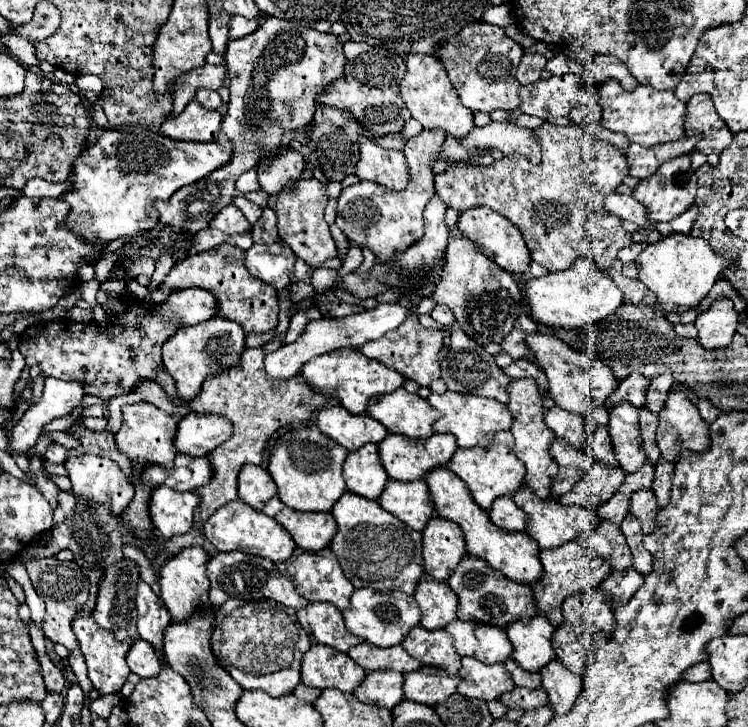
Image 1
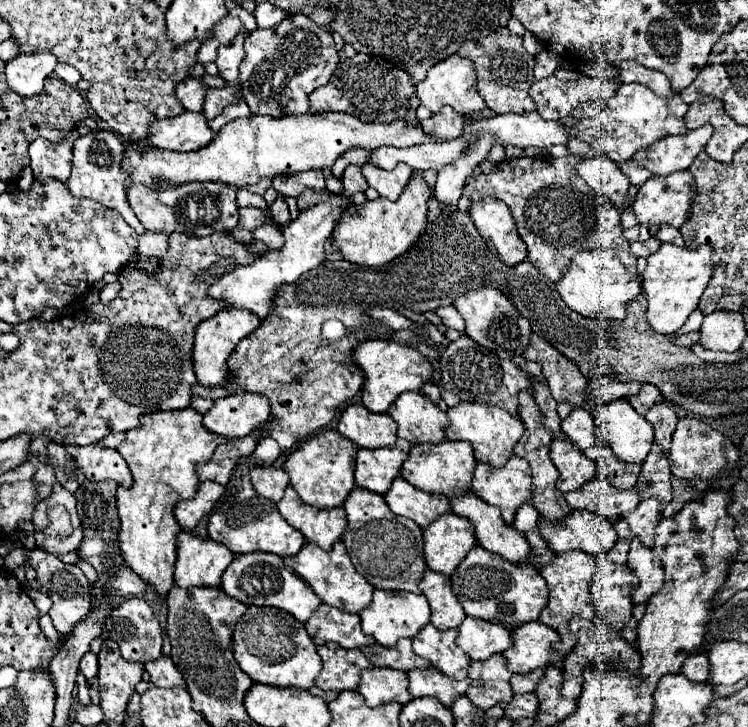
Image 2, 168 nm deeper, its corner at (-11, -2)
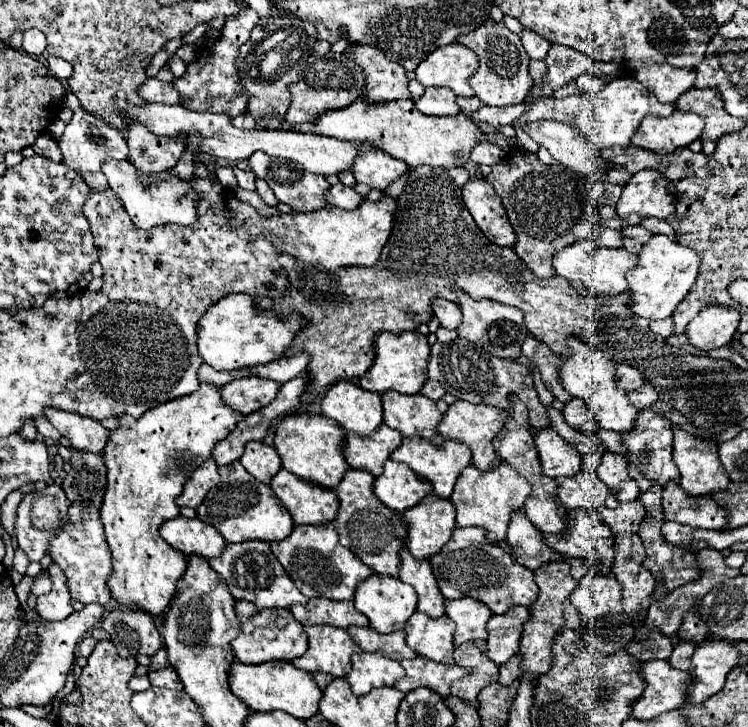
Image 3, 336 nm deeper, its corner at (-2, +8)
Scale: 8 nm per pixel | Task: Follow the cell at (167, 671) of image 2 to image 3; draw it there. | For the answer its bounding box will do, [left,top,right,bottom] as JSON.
[148,666,182,690]

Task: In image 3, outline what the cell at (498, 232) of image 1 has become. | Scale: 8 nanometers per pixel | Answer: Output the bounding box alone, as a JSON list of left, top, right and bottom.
[462,178,516,248]

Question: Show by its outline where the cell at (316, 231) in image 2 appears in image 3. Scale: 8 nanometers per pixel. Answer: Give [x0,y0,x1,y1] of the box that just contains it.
[324,182,362,210]

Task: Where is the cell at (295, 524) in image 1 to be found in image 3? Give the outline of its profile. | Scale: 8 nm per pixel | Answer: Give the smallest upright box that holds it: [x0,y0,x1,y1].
[270,470,338,524]

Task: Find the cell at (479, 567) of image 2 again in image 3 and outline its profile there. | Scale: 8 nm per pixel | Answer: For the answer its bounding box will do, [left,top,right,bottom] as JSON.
[430,528,538,614]

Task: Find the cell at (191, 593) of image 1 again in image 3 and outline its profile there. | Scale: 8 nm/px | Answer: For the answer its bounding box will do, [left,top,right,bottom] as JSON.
[160,518,226,560]

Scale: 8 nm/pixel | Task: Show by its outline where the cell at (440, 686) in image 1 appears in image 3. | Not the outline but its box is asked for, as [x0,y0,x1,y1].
[394,656,466,698]

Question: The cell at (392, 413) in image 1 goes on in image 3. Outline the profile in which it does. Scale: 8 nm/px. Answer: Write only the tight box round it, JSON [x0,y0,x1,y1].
[382,390,442,438]

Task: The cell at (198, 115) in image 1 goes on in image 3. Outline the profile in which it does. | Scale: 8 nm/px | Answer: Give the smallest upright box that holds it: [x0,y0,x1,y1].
[124,122,186,174]

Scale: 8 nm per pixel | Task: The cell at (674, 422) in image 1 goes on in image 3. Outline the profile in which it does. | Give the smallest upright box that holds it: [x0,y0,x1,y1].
[672,428,730,496]

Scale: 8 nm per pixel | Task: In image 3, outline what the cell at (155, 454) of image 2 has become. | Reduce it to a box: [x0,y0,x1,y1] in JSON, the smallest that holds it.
[100,384,242,614]

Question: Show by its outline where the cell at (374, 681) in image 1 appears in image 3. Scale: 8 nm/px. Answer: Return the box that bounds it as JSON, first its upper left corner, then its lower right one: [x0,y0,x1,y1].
[346,652,404,696]

